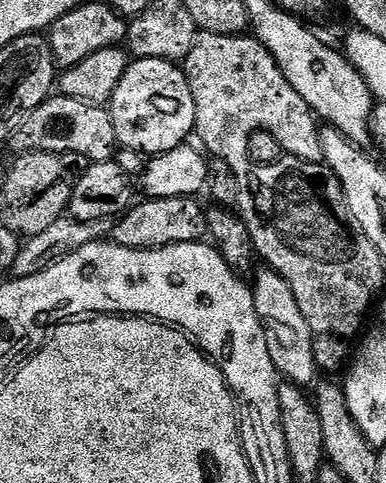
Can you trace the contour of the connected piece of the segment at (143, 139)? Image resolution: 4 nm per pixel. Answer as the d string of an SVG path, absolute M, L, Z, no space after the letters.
M132 59L125 78L113 90L109 111L116 141L135 152L147 152L148 157L173 150L195 131L195 107L187 76L178 63L169 60Z

